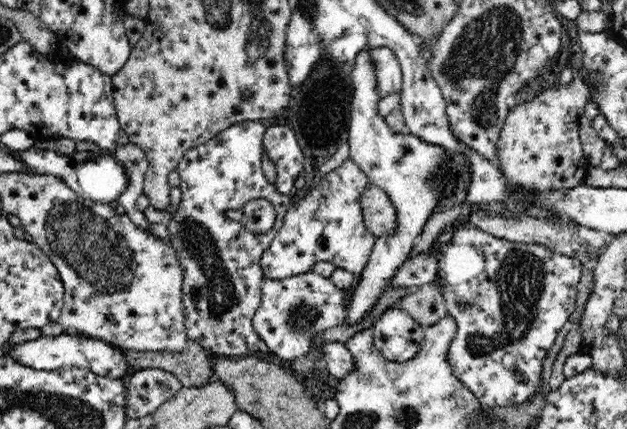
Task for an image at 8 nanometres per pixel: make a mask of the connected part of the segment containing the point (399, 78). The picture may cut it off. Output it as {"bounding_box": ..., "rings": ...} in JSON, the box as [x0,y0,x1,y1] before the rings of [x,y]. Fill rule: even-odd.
{"bounding_box":[370,46,404,98],"rings":[[[387,46],[370,48],[370,57],[375,68],[379,96],[385,98],[393,92],[402,92],[404,75],[396,53]]]}

